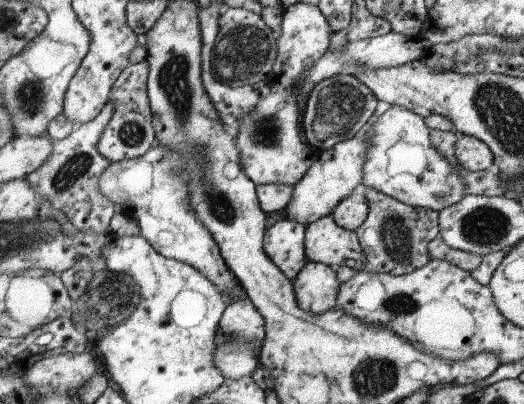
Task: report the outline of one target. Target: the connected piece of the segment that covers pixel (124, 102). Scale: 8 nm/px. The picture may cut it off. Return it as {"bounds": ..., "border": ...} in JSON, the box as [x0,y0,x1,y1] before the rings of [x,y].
{"bounds":[99,61,157,163],"border":[[[149,61],[131,63],[115,83],[110,99],[115,101],[115,115],[103,131],[99,151],[109,163],[120,162],[124,159],[141,158],[157,144],[154,126],[154,111],[149,97]]]}

